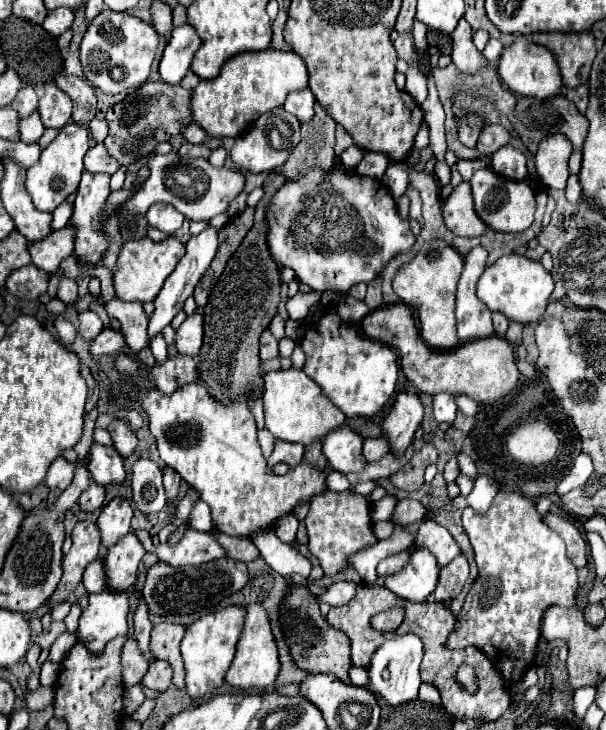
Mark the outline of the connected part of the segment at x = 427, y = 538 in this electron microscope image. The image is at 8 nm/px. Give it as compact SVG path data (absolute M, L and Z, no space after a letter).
M426 521L420 525L414 545L420 549L428 549L436 557L436 563L440 567L446 567L460 553L452 535L436 521Z

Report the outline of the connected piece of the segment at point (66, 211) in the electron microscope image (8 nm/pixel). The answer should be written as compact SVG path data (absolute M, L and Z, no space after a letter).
M62 203L60 207L54 209L52 217L54 217L54 219L52 219L52 227L54 227L54 229L66 227L66 225L70 223L70 219L72 219L72 205L70 205L70 203Z

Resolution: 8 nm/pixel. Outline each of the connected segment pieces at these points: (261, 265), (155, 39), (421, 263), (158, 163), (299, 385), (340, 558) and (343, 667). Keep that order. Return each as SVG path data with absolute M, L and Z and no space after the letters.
M270 173L262 185L264 197L256 207L254 227L248 231L240 249L228 261L224 273L214 285L208 305L204 309L204 345L200 349L198 373L200 379L208 385L208 391L218 399L244 399L246 393L258 389L260 381L260 357L258 357L258 337L262 329L268 327L276 315L280 303L280 267L270 255L268 247L268 219L266 209L270 207L272 195L286 183L286 177L280 173Z
M104 9L86 29L80 45L80 63L84 69L84 77L102 93L116 95L126 89L136 89L148 81L150 67L154 63L158 51L160 35L156 33L152 23L144 23L142 19L116 13Z
M436 239L426 243L420 253L392 279L392 287L396 295L410 307L418 309L418 323L422 339L434 347L436 351L454 351L460 347L460 339L456 333L456 317L454 317L454 291L456 281L462 273L462 255L450 247L448 243Z
M172 153L172 155L150 155L148 161L146 161L146 165L148 165L148 171L150 171L148 179L142 181L142 183L138 185L138 189L136 189L136 191L122 203L122 207L118 209L118 227L120 227L120 233L134 233L134 231L136 231L136 221L138 221L140 217L144 217L146 211L148 211L148 207L154 205L154 203L158 203L158 201L174 205L174 207L176 207L186 219L190 219L190 221L212 219L214 215L226 213L228 207L230 207L230 203L232 203L240 193L244 193L244 187L246 187L244 173L240 173L240 171L236 171L236 169L226 169L226 167L216 169L216 167L212 167L206 159L192 159L192 157L180 159L180 155L176 155L176 153Z
M288 369L288 371L268 371L264 373L264 423L276 439L302 443L304 447L312 445L314 441L322 441L328 433L342 427L346 423L344 413L340 409L332 409L324 397L320 397L320 385L312 381L302 369Z
M350 489L336 493L328 491L320 497L314 497L310 503L310 511L304 519L308 537L310 537L310 553L318 559L322 571L326 577L334 577L336 573L350 567L348 559L374 543L378 543L378 537L372 531L372 505L366 495L356 495Z
M294 585L290 589L290 595L282 603L280 621L282 621L282 631L286 635L286 641L290 645L292 659L296 661L296 665L300 669L304 669L308 673L332 673L340 681L350 685L350 677L348 677L348 671L352 667L350 641L342 631L328 625L326 617L322 617L322 613L320 613L316 595L312 595L308 591L308 587Z

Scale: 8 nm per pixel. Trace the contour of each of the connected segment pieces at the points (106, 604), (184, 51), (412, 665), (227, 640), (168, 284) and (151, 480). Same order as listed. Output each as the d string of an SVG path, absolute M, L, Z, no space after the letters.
M104 591L92 593L88 609L80 615L78 639L88 645L92 653L100 653L110 639L128 637L128 593Z
M184 23L172 31L170 43L164 49L160 61L160 79L170 85L178 85L190 69L190 63L200 49L202 41L190 23Z
M404 633L400 637L394 637L386 641L372 657L372 665L368 669L370 673L370 687L374 693L380 693L390 705L400 705L414 701L418 697L420 689L420 667L422 661L422 641L414 633Z
M232 605L222 611L200 617L190 627L186 627L180 649L186 667L186 691L192 699L202 699L204 695L212 693L224 683L224 675L232 665L236 641L244 629L244 621L246 621L246 607Z
M212 225L206 227L200 235L192 235L192 237L190 237L190 241L186 243L186 253L184 253L182 261L176 265L176 269L172 271L172 275L164 281L162 291L158 293L158 297L156 297L156 301L154 301L154 307L156 307L156 309L154 309L154 315L152 315L150 323L148 323L148 335L150 335L150 339L152 339L156 333L160 333L160 331L176 317L178 311L182 311L184 301L194 293L198 281L200 281L202 275L208 271L208 267L210 267L210 263L212 263L212 259L214 259L214 255L216 255L216 249L218 249L218 231L216 231Z
M138 459L132 471L132 495L138 511L158 513L166 505L162 471L152 459Z

